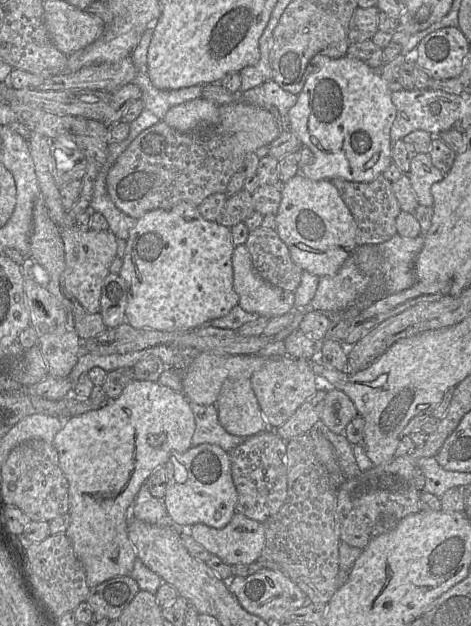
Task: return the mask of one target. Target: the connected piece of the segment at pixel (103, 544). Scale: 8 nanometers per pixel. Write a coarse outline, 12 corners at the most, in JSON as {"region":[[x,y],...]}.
{"region":[[133,381],[56,434],[90,589],[130,576],[130,507],[192,445],[190,402]]}

